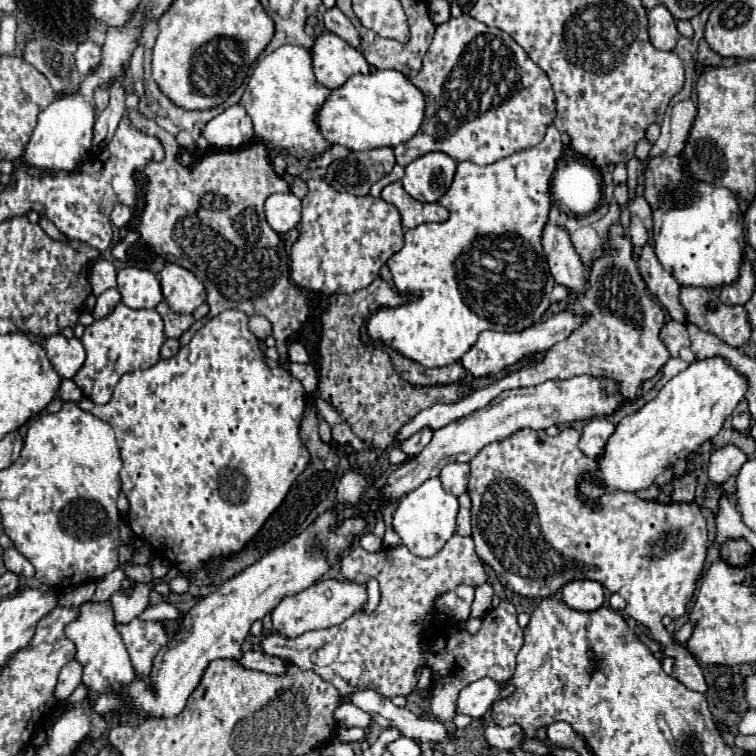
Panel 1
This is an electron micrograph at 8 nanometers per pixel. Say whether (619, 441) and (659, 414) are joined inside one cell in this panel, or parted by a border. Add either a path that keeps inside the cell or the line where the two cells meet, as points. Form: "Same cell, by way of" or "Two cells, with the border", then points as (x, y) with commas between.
Same cell, by way of (625, 448)

